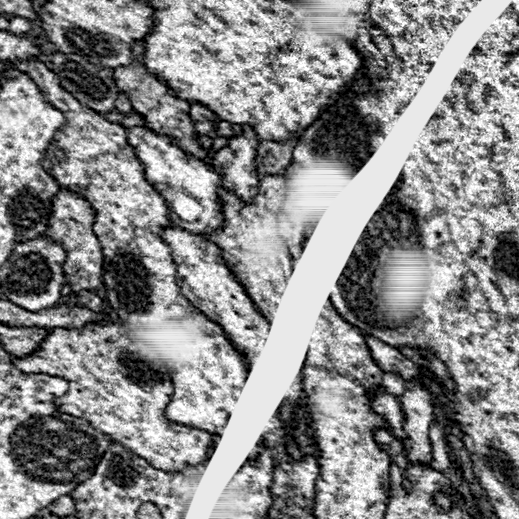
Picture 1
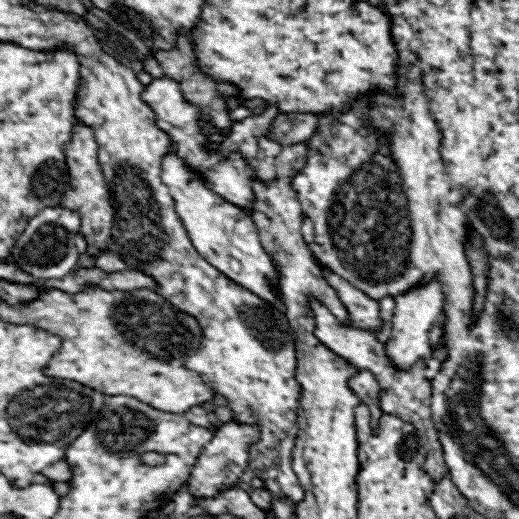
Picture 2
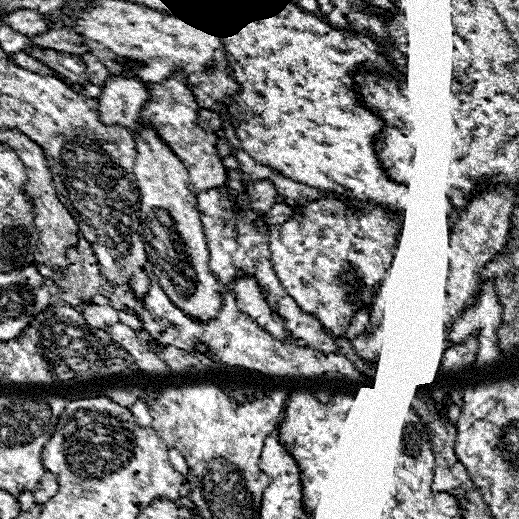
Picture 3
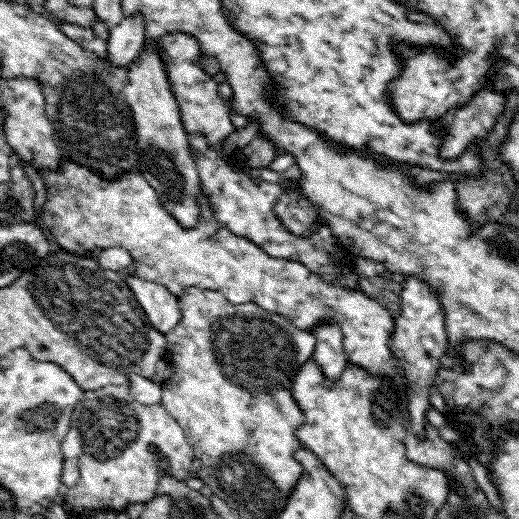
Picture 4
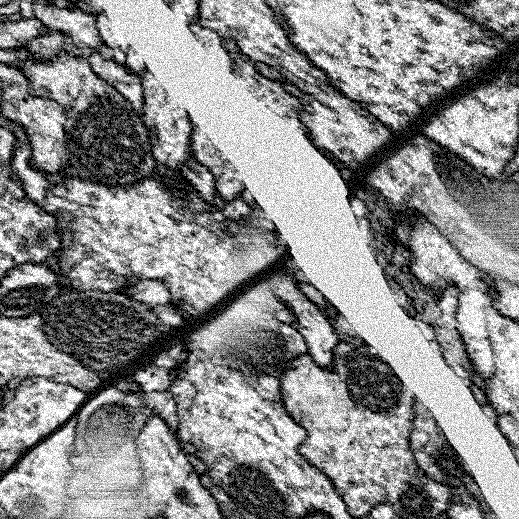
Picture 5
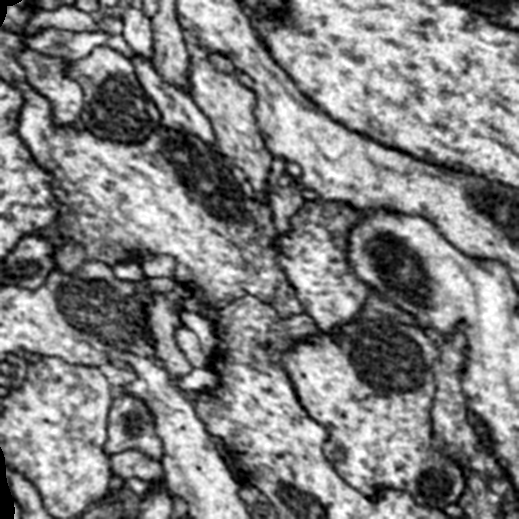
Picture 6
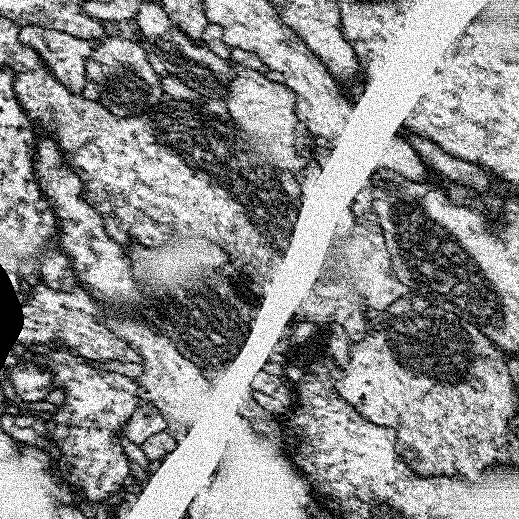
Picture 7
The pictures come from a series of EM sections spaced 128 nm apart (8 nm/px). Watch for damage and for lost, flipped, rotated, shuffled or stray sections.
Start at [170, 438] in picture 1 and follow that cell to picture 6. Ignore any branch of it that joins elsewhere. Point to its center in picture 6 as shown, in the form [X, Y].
[83, 317]

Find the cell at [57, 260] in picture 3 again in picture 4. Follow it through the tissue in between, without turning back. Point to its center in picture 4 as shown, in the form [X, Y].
[28, 131]

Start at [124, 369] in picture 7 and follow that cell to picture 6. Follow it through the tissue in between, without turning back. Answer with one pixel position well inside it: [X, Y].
[118, 378]

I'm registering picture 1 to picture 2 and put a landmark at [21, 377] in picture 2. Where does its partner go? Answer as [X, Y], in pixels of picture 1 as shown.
[27, 416]

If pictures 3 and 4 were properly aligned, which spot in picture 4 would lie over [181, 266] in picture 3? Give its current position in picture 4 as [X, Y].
[182, 204]

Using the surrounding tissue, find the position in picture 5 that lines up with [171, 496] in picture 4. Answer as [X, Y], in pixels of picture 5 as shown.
[173, 492]

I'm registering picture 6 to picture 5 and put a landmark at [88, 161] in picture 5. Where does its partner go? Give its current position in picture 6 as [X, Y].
[100, 132]

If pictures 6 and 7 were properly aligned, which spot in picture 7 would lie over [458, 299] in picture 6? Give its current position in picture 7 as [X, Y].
[500, 290]

